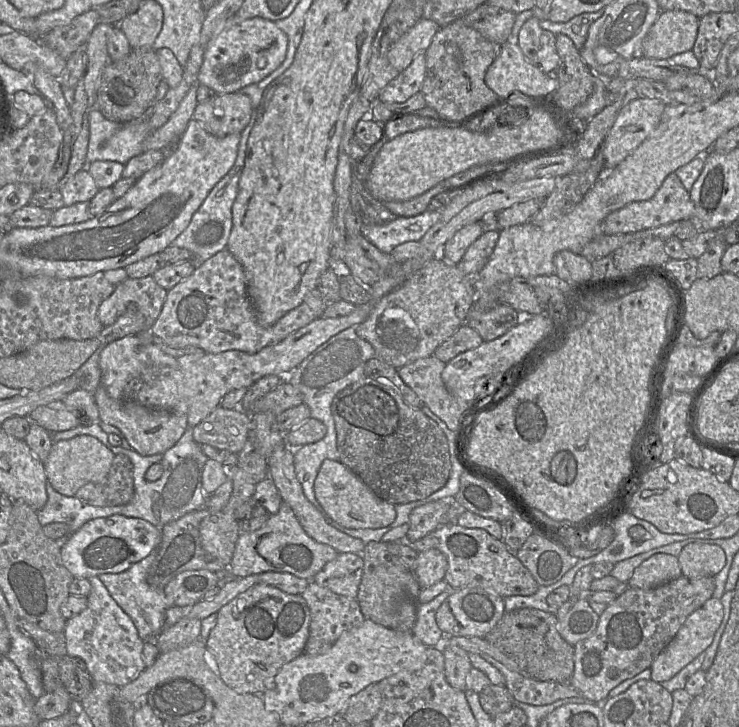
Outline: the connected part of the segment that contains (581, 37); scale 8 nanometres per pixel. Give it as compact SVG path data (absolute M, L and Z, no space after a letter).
M604 8L596 12L579 14L567 22L553 22L548 19L540 20L540 27L555 35L564 34L568 36L575 47L580 51L587 39L588 30L593 22L604 13Z

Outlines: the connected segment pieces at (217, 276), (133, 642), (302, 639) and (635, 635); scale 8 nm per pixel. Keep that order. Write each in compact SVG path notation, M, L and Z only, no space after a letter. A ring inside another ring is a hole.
M225 249L198 263L187 279L167 292L162 310L150 332L175 349L195 346L213 354L228 350L254 354L266 346L277 344L291 333L320 318L326 308L316 287L298 307L287 312L276 323L268 327L261 326L247 292L244 269Z
M91 577L88 581L91 591L87 597L87 608L66 620L63 631L66 654L81 659L93 681L121 688L146 669L142 657L144 641L139 637L131 618L111 598L99 578Z
M258 584L238 595L217 613L217 623L205 642L215 670L222 681L238 694L261 695L287 663L304 652L309 637L310 610L301 595L290 595L280 589Z
M683 575L654 589L643 590L628 586L628 589L609 603L599 616L594 633L573 646L574 670L569 684L578 691L580 697L588 701L587 703L601 704L615 686L650 668L654 659L673 639L687 617L713 597L714 589L713 577L688 578Z

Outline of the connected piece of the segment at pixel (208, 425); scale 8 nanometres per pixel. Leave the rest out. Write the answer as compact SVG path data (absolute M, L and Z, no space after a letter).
M216 408L204 420L193 427L193 437L200 445L207 444L212 447L239 454L249 439L251 430L251 415L240 408Z

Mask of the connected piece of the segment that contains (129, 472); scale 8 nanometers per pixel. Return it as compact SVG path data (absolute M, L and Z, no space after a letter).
M117 454L108 475L98 483L87 483L75 498L96 507L121 506L128 504L134 496L133 465L125 454Z

